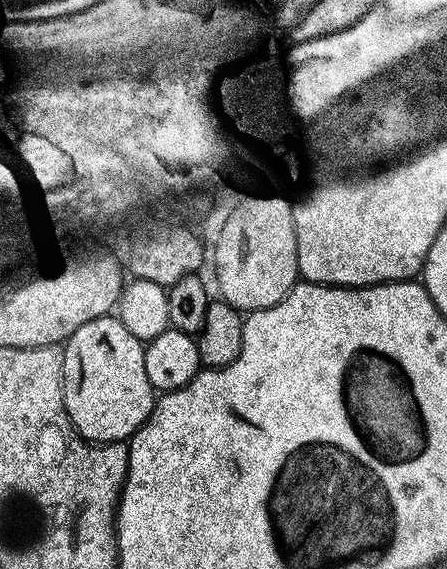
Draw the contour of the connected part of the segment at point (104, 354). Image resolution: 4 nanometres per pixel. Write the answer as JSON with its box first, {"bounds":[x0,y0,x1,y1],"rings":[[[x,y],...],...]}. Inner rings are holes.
{"bounds":[62,315,157,443],"rings":[[[108,315],[95,318],[89,323],[85,323],[84,326],[79,327],[77,331],[73,331],[71,337],[68,337],[65,344],[62,346],[62,350],[63,398],[65,399],[65,411],[69,415],[73,427],[83,436],[83,440],[92,443],[110,443],[113,441],[126,442],[128,439],[134,437],[135,432],[147,422],[147,416],[155,409],[155,402],[157,400],[157,390],[149,383],[149,374],[145,372],[144,342],[139,341],[137,335],[133,335],[133,331],[129,331],[129,327],[125,327],[125,323],[119,321],[118,316]]]}

